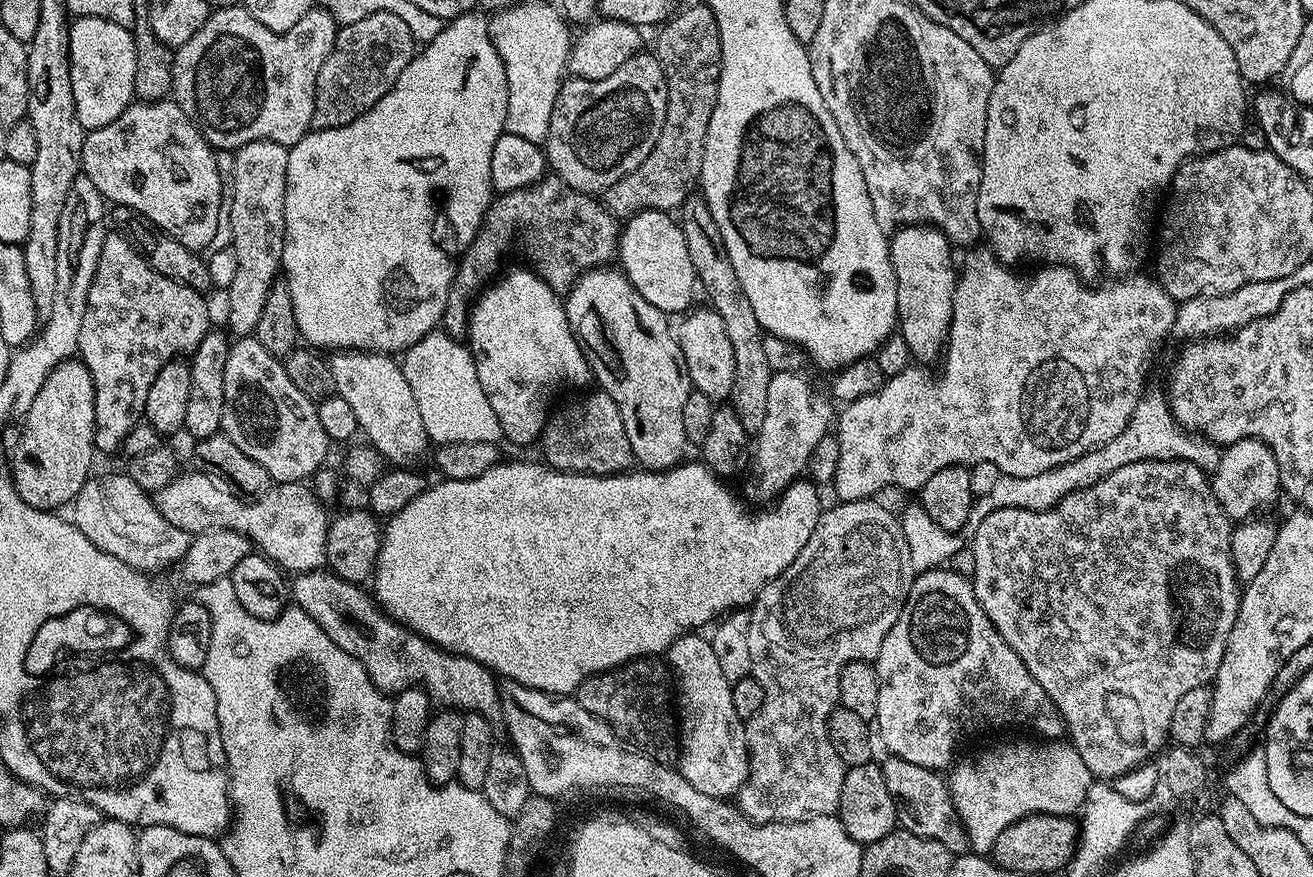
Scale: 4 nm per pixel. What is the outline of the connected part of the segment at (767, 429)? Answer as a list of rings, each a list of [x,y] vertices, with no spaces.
[[[800,372],[772,373],[770,387],[766,390],[766,418],[762,422],[762,430],[755,433],[754,447],[750,452],[749,501],[775,501],[797,478],[805,475],[818,442],[833,431],[833,401],[827,395],[824,397],[822,393],[815,392],[811,382],[802,377]]]

